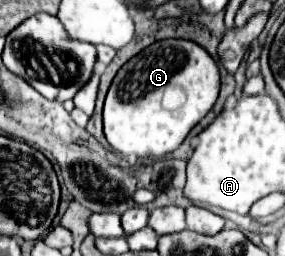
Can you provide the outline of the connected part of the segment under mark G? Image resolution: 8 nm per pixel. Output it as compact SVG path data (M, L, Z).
M181 38L153 42L117 72L103 108L105 138L123 156L163 158L179 148L191 128L213 108L219 88L219 66L205 48Z

